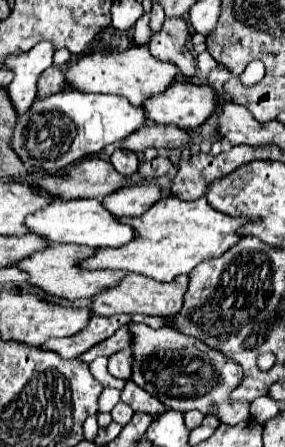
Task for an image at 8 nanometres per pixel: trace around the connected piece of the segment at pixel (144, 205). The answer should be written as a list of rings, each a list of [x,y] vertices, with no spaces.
[[[139,184],[139,186],[125,186],[101,202],[103,206],[109,206],[111,214],[115,216],[141,216],[149,210],[151,204],[159,200],[161,200],[161,186]]]

